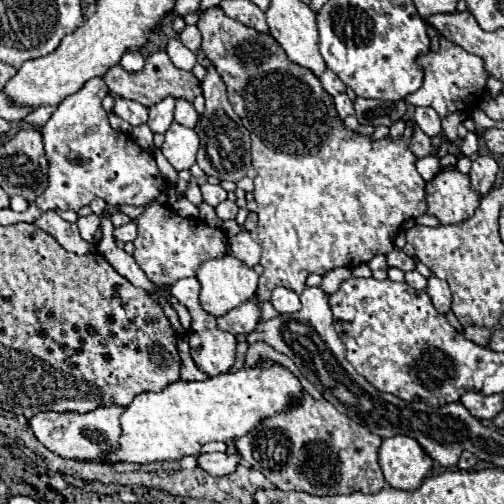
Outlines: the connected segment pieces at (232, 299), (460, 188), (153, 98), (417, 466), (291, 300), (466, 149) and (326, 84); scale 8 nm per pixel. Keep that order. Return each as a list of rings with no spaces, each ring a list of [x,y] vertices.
[[[232,255],[204,261],[196,271],[196,279],[200,281],[200,305],[206,313],[210,313],[214,317],[226,315],[230,309],[250,301],[256,293],[256,287],[258,287],[258,273],[254,269],[242,265]]]
[[[456,167],[440,171],[426,181],[428,215],[436,217],[442,225],[458,225],[474,215],[482,201],[482,195],[472,191],[468,175],[456,171]]]
[[[166,51],[160,53],[152,53],[146,59],[146,67],[140,73],[128,73],[124,71],[120,65],[114,65],[106,71],[106,83],[110,87],[112,95],[120,95],[126,99],[134,99],[146,107],[152,107],[156,103],[160,103],[164,97],[174,97],[174,99],[186,99],[186,101],[194,101],[194,97],[198,97],[202,93],[202,87],[198,83],[198,79],[190,73],[190,71],[182,71],[178,69]]]
[[[396,435],[384,439],[378,449],[378,465],[384,473],[384,479],[402,491],[412,491],[420,487],[422,479],[432,469],[432,459],[424,449],[406,435]]]
[[[276,287],[272,291],[272,299],[270,303],[274,305],[274,309],[282,315],[286,313],[296,313],[300,309],[300,297],[292,291],[292,289],[286,289],[286,287]]]
[[[468,133],[468,135],[466,135],[466,139],[464,139],[464,143],[462,143],[459,147],[450,142],[448,153],[455,157],[458,157],[459,155],[470,157],[470,155],[474,155],[478,149],[479,136],[476,135],[476,133]]]
[[[326,69],[326,71],[324,71],[324,75],[320,77],[320,83],[322,83],[322,87],[324,87],[332,97],[346,91],[346,85],[336,77],[336,73],[334,73],[332,69]]]

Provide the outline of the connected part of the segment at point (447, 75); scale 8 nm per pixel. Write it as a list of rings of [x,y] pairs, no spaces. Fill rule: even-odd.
[[[440,37],[438,51],[428,51],[418,59],[418,63],[424,71],[424,81],[418,91],[406,95],[406,101],[412,105],[434,107],[440,117],[446,117],[454,111],[468,111],[484,95],[486,81],[490,77],[484,69],[484,61],[478,55],[472,55],[462,47],[456,47],[456,43],[452,43],[446,37]]]

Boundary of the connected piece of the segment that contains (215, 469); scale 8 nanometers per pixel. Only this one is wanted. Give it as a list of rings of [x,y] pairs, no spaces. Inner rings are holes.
[[[200,453],[198,467],[212,477],[224,477],[236,469],[238,459],[238,453]]]

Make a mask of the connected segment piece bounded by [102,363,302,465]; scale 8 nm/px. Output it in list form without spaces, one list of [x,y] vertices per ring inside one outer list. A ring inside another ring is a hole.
[[[272,363],[270,369],[260,369],[260,367],[250,367],[250,369],[240,369],[236,373],[222,373],[218,377],[206,379],[206,381],[176,381],[164,387],[164,391],[152,393],[140,393],[134,397],[130,405],[124,407],[124,413],[120,417],[122,423],[122,435],[118,439],[118,449],[104,453],[102,459],[106,463],[160,463],[160,461],[176,461],[184,455],[198,455],[200,447],[208,441],[230,441],[234,437],[246,435],[250,429],[254,429],[262,419],[286,411],[290,401],[294,397],[302,395],[300,381],[280,363]]]

